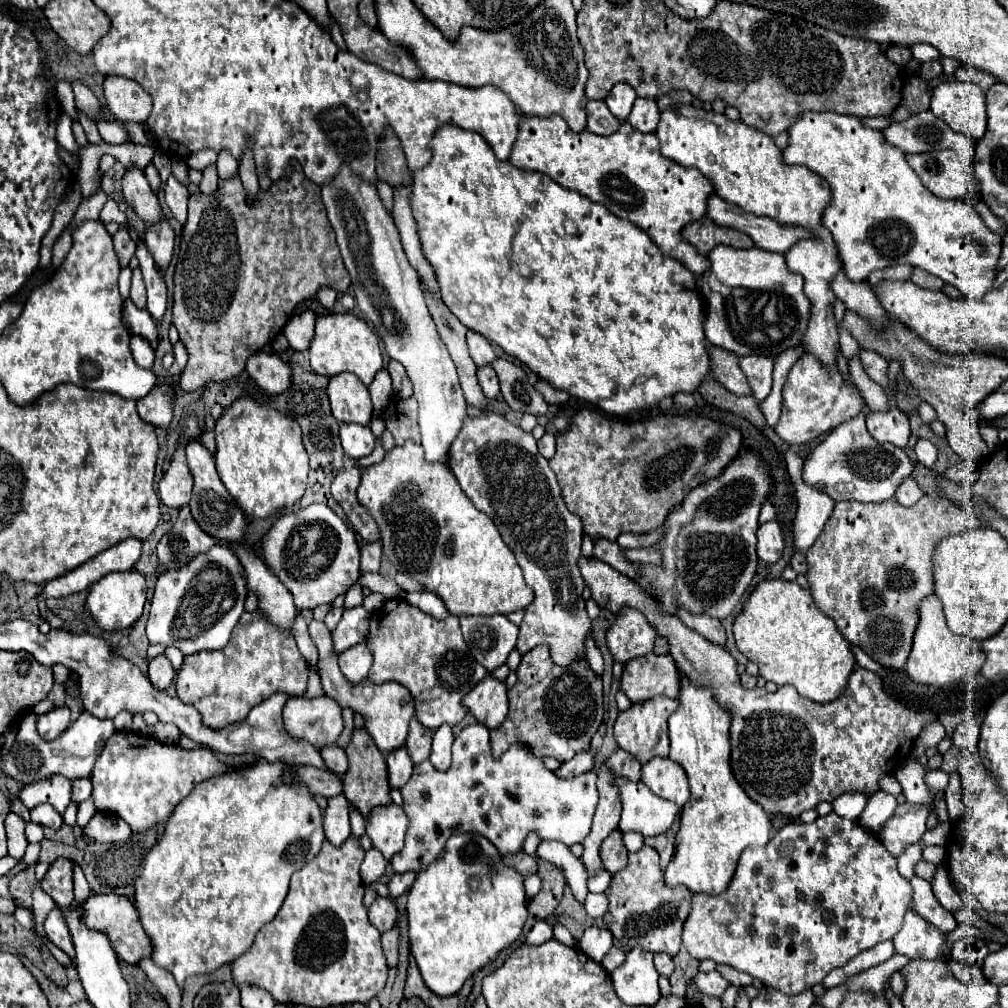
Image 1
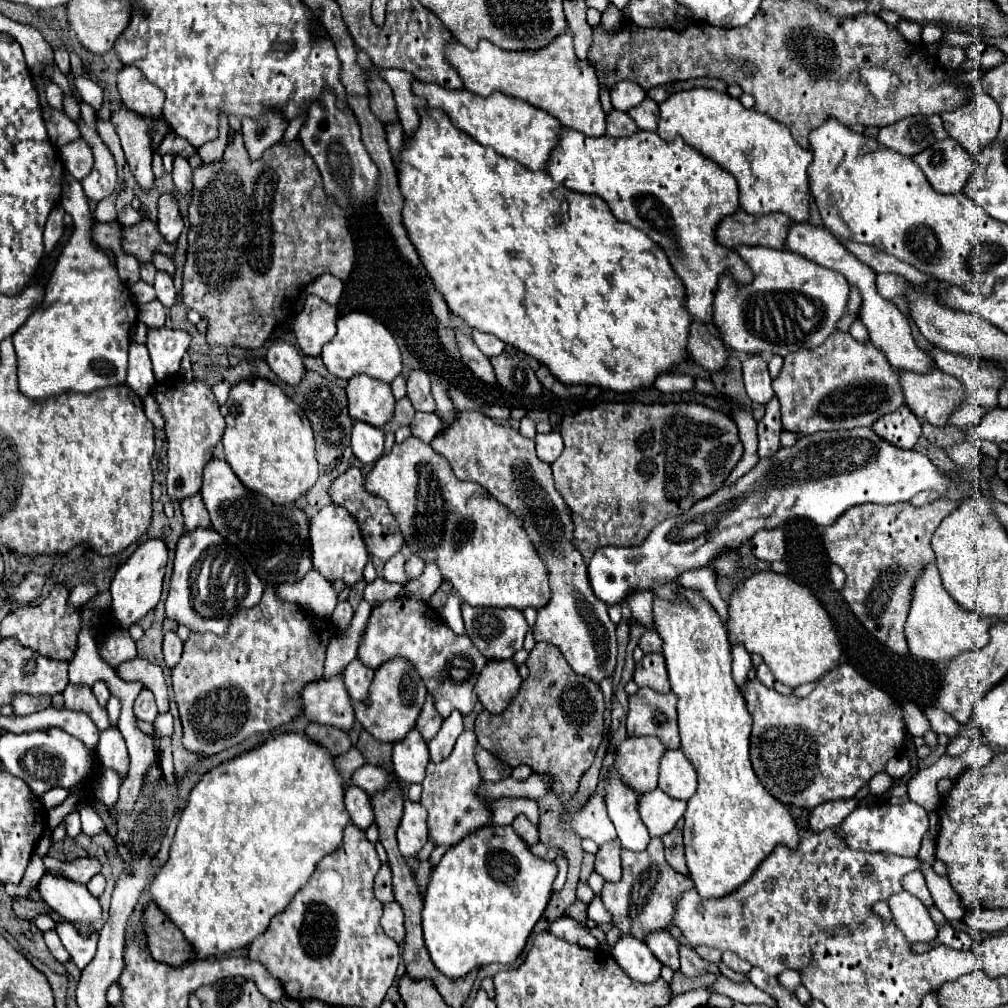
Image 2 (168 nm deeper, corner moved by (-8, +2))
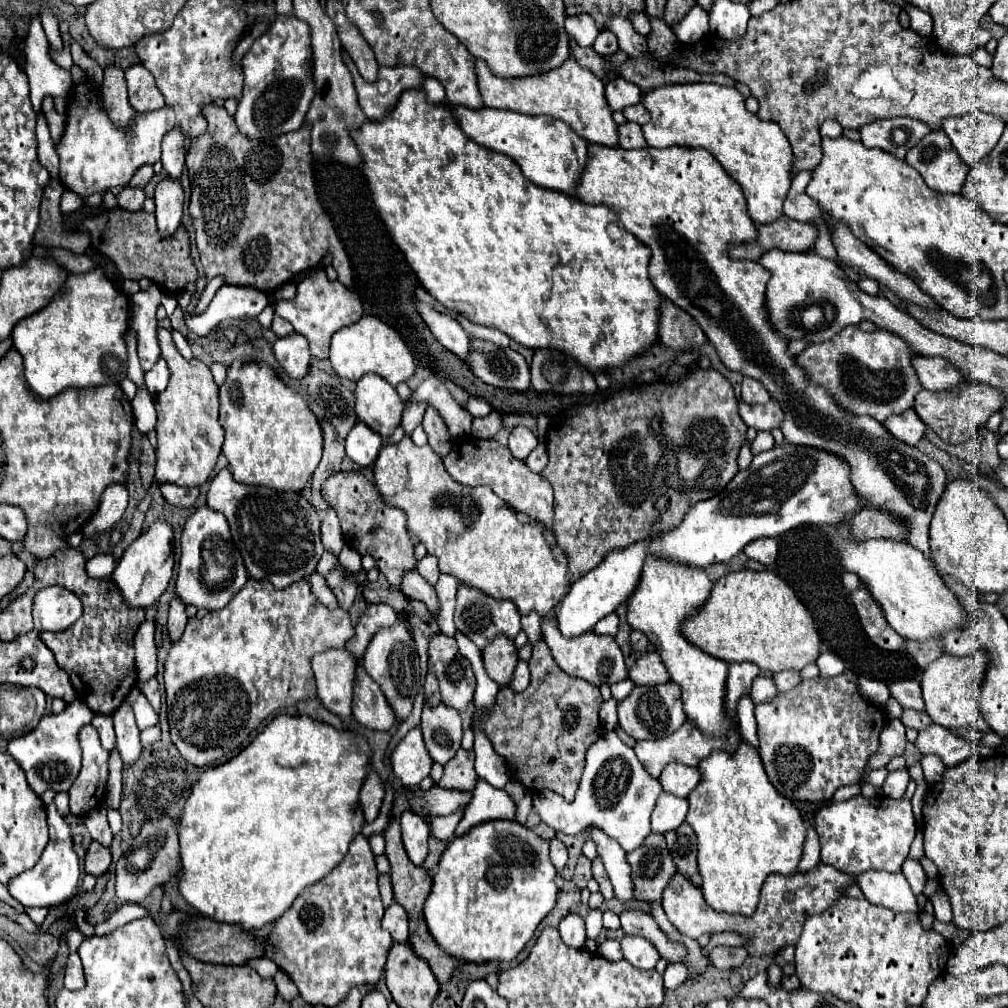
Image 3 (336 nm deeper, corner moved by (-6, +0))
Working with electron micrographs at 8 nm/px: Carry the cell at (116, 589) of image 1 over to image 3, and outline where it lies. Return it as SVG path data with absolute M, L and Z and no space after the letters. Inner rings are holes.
M156 520L150 524L146 532L142 532L124 552L120 558L112 580L122 590L122 596L126 596L126 604L134 608L148 608L154 604L162 592L168 588L168 582L172 578L174 568L174 550L172 550L174 530L166 520Z

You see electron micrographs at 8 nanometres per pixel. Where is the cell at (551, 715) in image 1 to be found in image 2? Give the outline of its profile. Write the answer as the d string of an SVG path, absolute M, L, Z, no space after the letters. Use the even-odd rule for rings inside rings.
M538 642L526 666L530 676L522 682L516 698L502 714L488 714L486 710L476 718L476 734L480 736L480 746L488 752L496 752L496 758L516 768L520 764L532 766L534 772L552 772L552 776L562 776L556 784L556 794L566 802L578 788L580 776L594 762L596 748L604 732L604 696L600 686L588 676L580 676L568 668L560 648L548 642Z

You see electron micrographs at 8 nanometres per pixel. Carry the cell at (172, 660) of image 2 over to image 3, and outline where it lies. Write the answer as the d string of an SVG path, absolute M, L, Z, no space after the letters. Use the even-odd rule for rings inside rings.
M174 596L174 600L170 602L170 616L168 616L168 634L170 634L170 640L176 642L184 630L188 622L188 616L186 616L186 604Z

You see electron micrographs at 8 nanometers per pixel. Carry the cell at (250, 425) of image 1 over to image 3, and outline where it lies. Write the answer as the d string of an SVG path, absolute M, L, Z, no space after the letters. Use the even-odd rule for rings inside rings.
M236 360L228 366L228 376L220 386L220 424L226 430L222 452L230 462L234 480L242 484L300 492L322 458L324 438L314 412L308 408L306 400L296 390L286 386L266 362Z

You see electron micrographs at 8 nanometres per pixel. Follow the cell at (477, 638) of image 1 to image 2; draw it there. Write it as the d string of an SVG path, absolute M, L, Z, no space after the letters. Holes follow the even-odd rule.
M462 602L462 618L472 644L488 660L510 660L518 650L522 650L524 636L530 630L526 618L516 608L472 608L470 604Z

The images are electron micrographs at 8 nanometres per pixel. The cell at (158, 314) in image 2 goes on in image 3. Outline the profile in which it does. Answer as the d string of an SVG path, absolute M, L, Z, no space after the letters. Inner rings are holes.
M158 328L158 340L162 348L162 358L166 360L170 370L170 382L168 388L154 400L158 412L154 482L172 482L188 488L202 486L208 482L224 442L224 430L218 424L218 386L212 378L210 368L204 362L196 358L182 358L168 330Z

